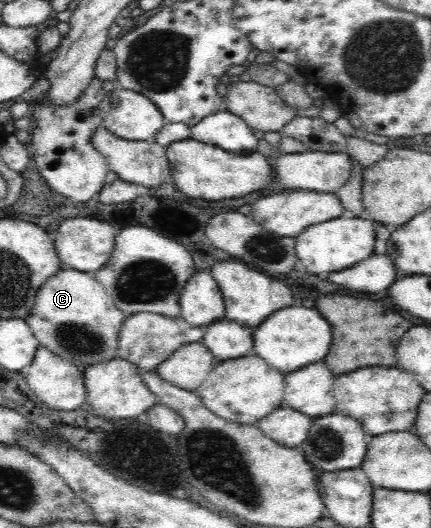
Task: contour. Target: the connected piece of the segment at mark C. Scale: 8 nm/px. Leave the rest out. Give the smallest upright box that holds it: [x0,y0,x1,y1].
[25,269,127,369]

